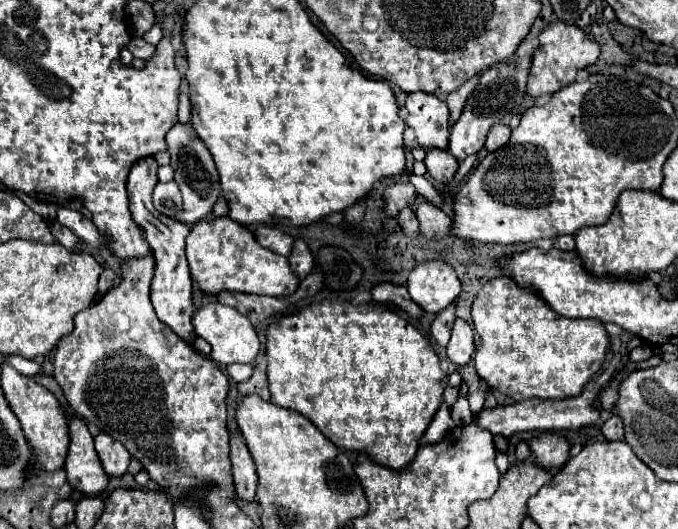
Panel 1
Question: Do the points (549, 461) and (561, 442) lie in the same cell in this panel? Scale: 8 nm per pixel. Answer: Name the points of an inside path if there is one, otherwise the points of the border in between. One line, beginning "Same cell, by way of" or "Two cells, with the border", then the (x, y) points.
Same cell, by way of (556, 454)

